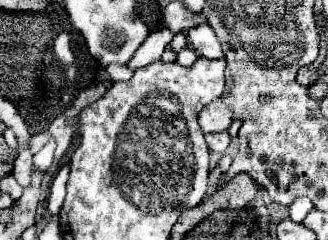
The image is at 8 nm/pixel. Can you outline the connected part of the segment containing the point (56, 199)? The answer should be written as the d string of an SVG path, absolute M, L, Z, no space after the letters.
M63 165L59 169L59 173L55 175L53 183L51 183L51 193L49 193L49 201L47 201L47 211L51 215L57 215L63 199L65 199L65 183L67 183L67 175L69 175L69 165Z

